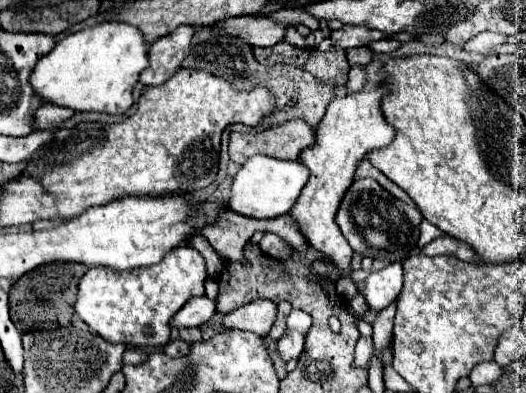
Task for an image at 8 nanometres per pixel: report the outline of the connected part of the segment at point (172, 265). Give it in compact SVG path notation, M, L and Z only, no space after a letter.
M180 247L168 253L162 263L150 267L136 267L130 271L114 271L110 267L92 267L80 281L78 301L74 305L76 315L92 327L102 339L110 343L124 343L130 347L156 347L166 345L166 325L182 309L182 305L198 295L204 295L204 283L208 279L204 257L194 247Z

